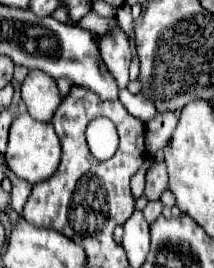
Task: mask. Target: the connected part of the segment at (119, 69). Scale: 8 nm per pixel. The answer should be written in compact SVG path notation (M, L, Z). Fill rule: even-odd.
M109 17L113 21L113 29L105 35L97 35L97 47L101 53L103 63L107 65L109 73L115 77L121 89L129 83L129 63L131 63L131 47L127 41L125 31L117 25L117 17Z

